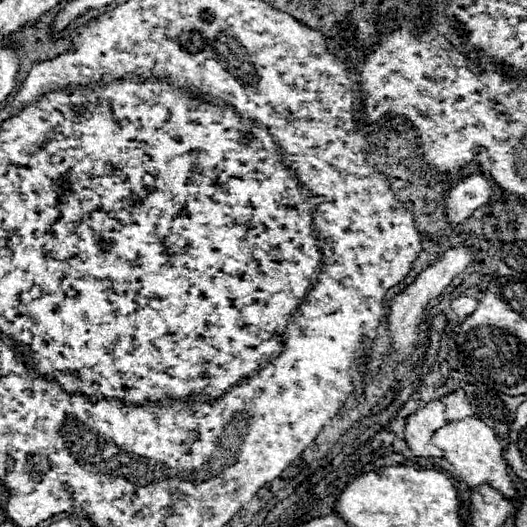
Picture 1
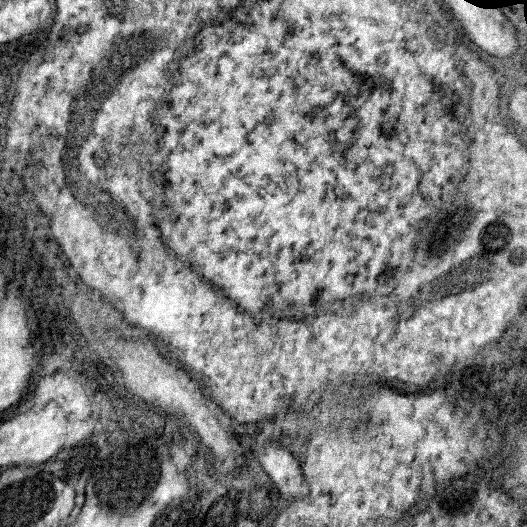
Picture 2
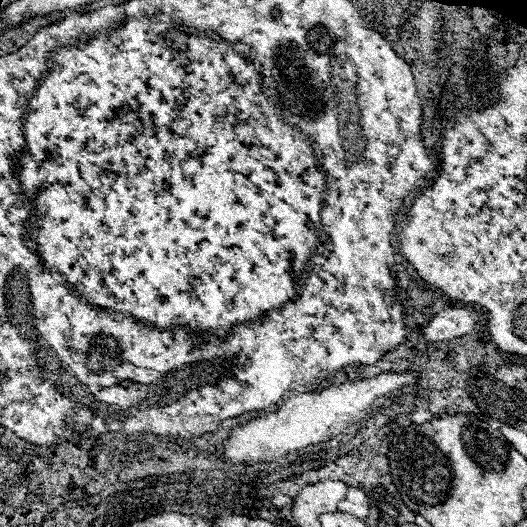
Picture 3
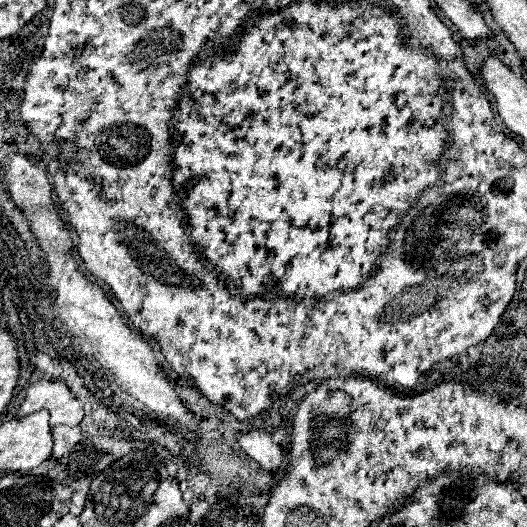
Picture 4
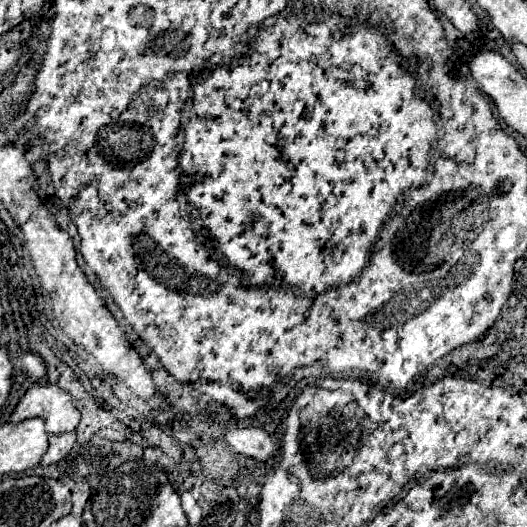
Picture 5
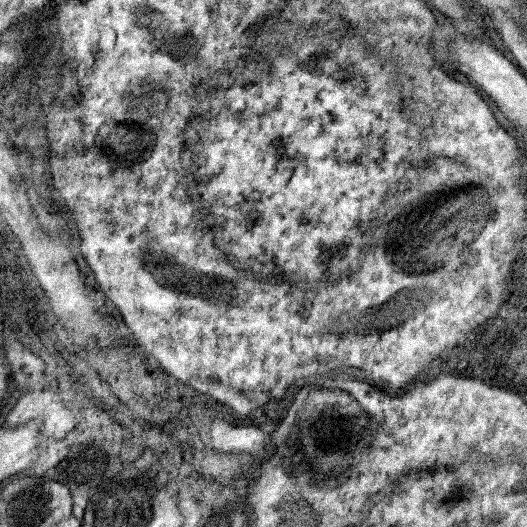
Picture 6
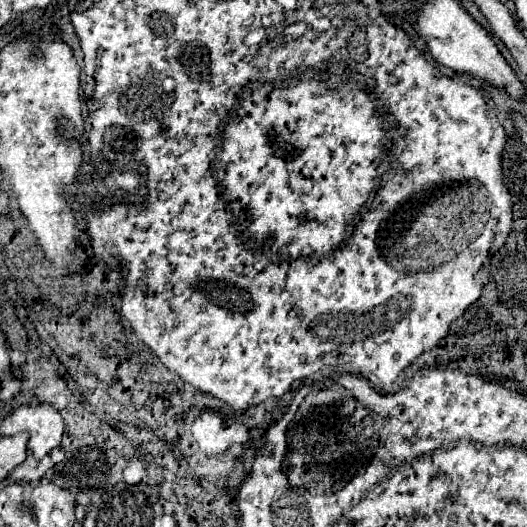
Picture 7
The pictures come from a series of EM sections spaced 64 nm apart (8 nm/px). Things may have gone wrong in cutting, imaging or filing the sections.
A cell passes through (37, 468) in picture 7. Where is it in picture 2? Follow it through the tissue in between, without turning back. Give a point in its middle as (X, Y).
(78, 430)

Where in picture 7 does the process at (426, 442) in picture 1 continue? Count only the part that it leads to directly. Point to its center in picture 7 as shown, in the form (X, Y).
(44, 424)

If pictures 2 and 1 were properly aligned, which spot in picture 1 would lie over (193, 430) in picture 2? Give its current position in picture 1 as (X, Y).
(441, 300)

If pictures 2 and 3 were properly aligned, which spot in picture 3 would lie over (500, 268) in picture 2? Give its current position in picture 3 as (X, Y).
(351, 44)

